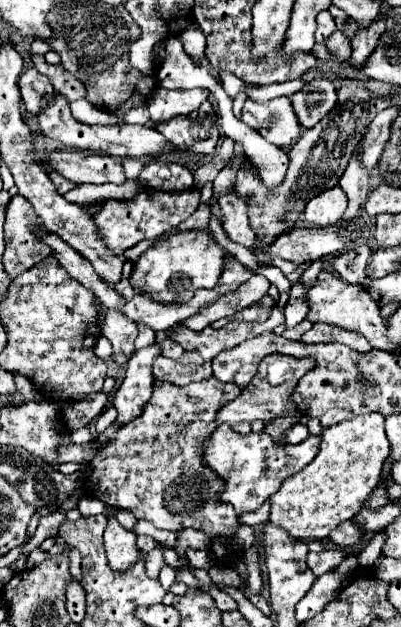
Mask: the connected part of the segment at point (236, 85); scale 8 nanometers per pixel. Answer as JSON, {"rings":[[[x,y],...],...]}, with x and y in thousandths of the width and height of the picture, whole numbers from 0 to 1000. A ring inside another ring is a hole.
{"rings":[[[544,113],[549,120],[549,129],[564,142],[564,148],[574,148],[579,155],[589,155],[599,145],[613,145],[613,132],[603,132],[594,123],[584,123],[579,116],[564,116],[564,113]]]}

